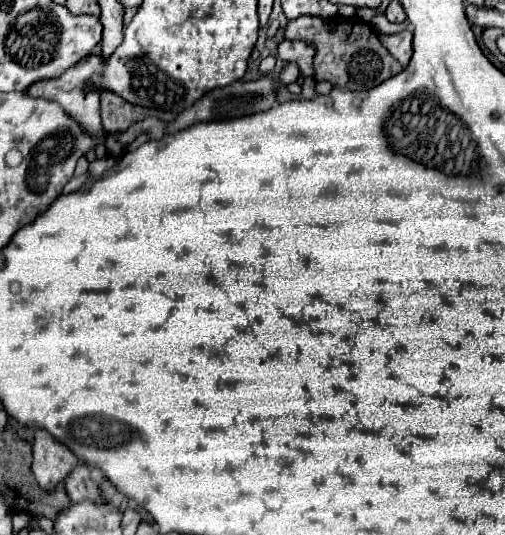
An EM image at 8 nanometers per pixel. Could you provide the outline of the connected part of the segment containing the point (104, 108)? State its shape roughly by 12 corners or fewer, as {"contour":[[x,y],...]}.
{"contour":[[99,90],[101,118],[107,134],[125,132],[151,116],[113,94]]}

